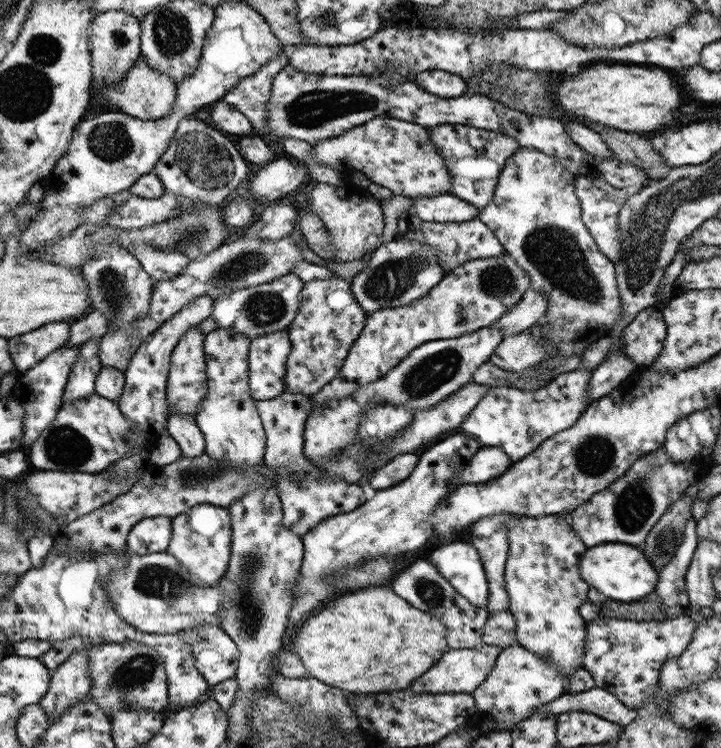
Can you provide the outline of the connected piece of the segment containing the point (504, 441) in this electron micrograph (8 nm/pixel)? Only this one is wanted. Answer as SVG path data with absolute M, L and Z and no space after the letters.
M578 368L572 372L565 372L554 377L548 384L538 387L536 390L518 390L508 386L492 387L488 389L480 402L476 403L472 412L461 423L460 430L478 441L482 446L496 446L501 448L512 462L518 462L531 452L534 452L547 438L558 434L576 424L580 415L594 401L589 398L588 383L592 368Z

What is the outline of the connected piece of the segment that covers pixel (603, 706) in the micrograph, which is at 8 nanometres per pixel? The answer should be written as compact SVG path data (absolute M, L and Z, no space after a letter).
M596 686L584 692L562 694L543 706L550 714L559 715L580 710L624 727L637 717L635 709L628 708L620 702L614 691Z

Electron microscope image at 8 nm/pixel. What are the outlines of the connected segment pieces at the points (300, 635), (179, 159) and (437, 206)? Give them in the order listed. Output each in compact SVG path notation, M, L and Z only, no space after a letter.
M368 588L338 598L330 608L308 618L290 638L290 650L296 652L308 672L328 686L348 692L392 692L408 688L416 678L430 670L442 657L447 646L448 627L442 619L416 610L390 588Z
M186 118L178 124L178 130L173 135L170 146L161 154L160 161L155 165L155 175L163 182L166 191L184 195L189 201L212 202L212 206L220 206L220 202L230 191L248 178L248 162L244 160L238 147L229 140L228 135L195 118Z
M452 193L440 196L419 196L414 202L410 214L424 222L466 222L478 218L480 209Z

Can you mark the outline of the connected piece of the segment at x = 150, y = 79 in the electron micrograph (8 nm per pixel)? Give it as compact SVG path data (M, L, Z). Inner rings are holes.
M142 56L138 58L136 65L128 71L128 75L121 82L108 84L104 90L107 90L110 86L116 86L114 90L110 90L109 95L106 95L108 98L112 98L112 104L122 108L122 113L129 114L142 121L158 120L168 116L172 112L177 93L175 82L166 73L150 69L146 65L146 59Z

